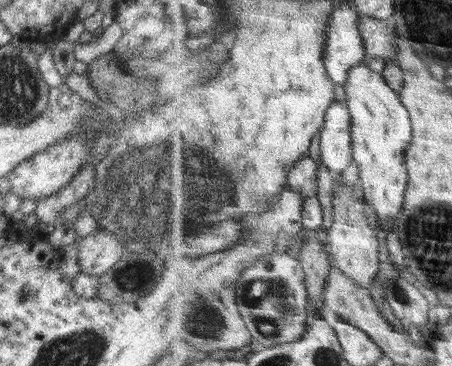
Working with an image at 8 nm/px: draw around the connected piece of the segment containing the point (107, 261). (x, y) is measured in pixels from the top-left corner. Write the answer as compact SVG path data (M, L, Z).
M90 232L89 236L74 236L73 247L78 252L78 266L80 272L88 276L99 277L108 272L125 252L125 246L118 243L112 234L108 232Z

